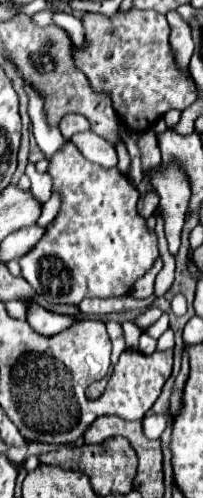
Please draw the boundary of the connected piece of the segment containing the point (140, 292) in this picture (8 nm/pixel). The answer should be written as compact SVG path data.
M157 258L155 260L155 264L135 282L135 286L133 286L133 298L137 298L137 300L143 300L143 298L149 298L151 294L153 294L153 282L155 282L155 276L157 276L157 272L163 268L163 262L161 262L161 258Z

